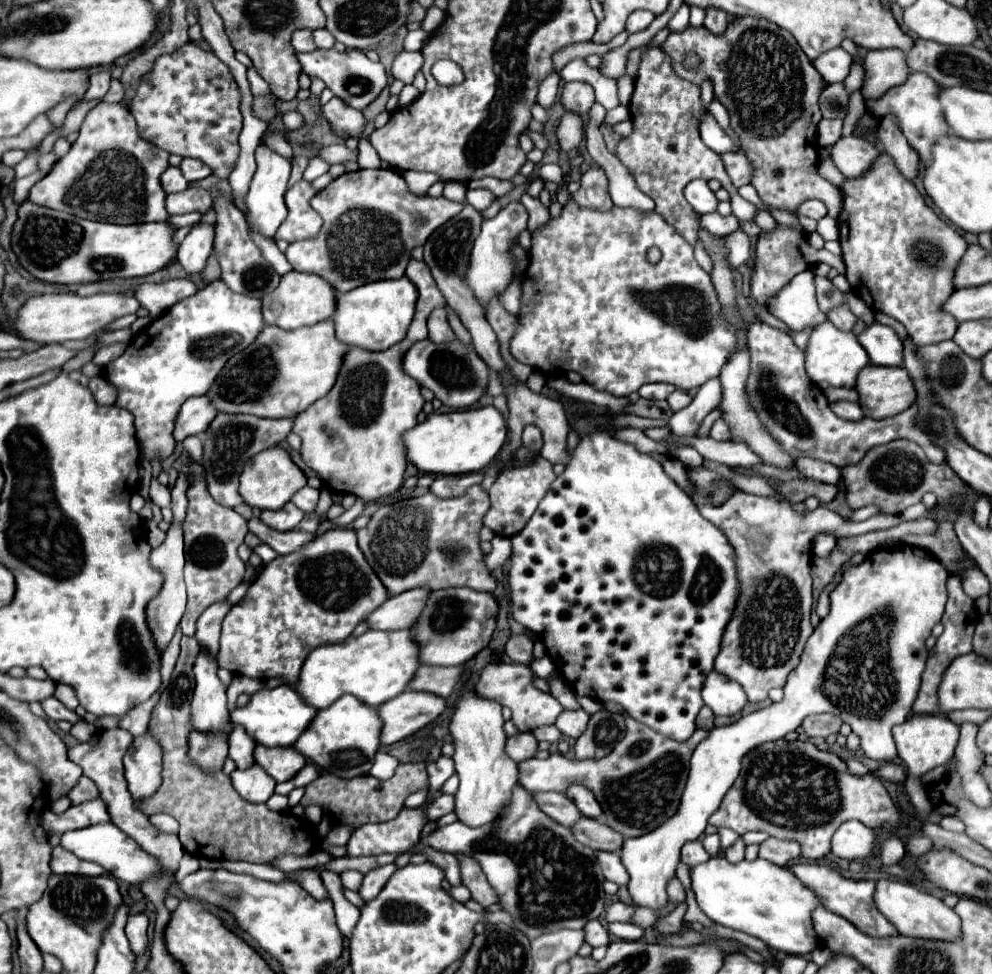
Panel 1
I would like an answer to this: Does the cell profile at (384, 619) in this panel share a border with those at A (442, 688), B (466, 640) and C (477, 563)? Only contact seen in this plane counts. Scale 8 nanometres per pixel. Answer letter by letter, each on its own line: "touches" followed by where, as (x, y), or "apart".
A: apart
B: touches (422, 611)
C: touches (412, 589)

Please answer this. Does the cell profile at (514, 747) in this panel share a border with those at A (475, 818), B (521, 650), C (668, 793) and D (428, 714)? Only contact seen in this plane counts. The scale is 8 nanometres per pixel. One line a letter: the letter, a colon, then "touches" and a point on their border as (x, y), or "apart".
A: touches (506, 753)
B: apart
C: touches (525, 758)
D: apart

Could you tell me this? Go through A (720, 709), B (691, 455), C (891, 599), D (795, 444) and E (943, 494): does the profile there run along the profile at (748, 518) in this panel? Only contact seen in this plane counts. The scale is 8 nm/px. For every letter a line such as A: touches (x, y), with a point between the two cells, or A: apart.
A: touches (735, 681)
B: touches (695, 466)
C: touches (799, 658)
D: apart
E: touches (900, 513)

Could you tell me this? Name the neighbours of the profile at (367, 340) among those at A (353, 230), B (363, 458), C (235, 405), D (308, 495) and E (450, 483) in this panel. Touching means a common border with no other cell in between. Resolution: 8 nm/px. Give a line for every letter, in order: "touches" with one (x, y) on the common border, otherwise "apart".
A: touches (370, 282)
B: touches (408, 327)
C: touches (335, 334)
D: apart
E: apart

